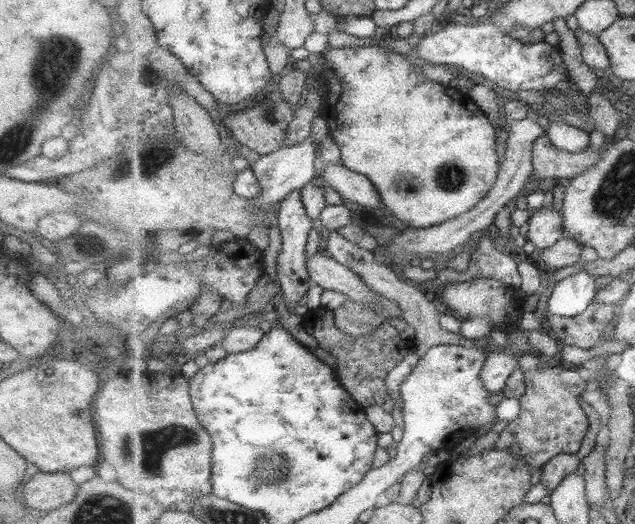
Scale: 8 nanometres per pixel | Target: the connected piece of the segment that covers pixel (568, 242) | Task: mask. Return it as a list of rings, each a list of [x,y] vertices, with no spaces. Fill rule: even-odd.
[[[565,235],[558,244],[544,249],[541,256],[536,258],[539,265],[549,274],[580,263],[582,261],[582,248],[580,242]]]

